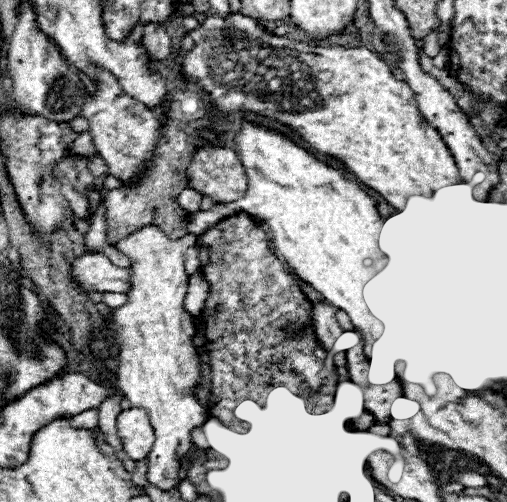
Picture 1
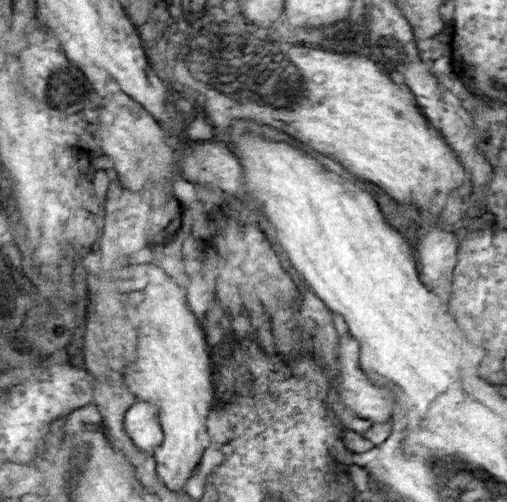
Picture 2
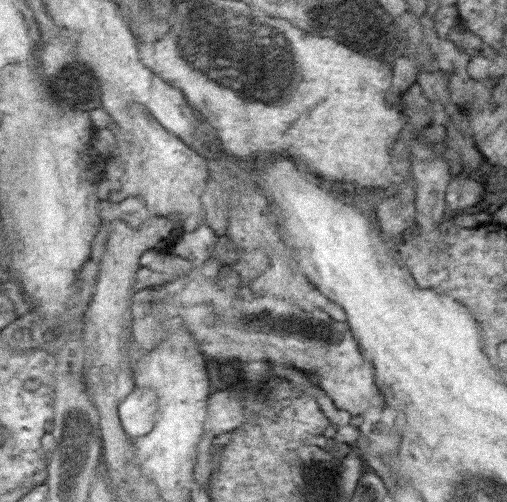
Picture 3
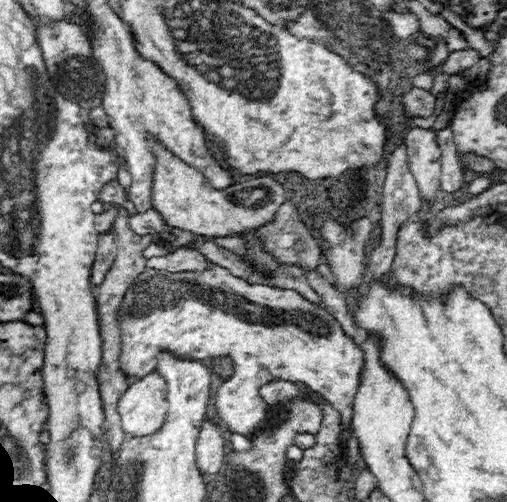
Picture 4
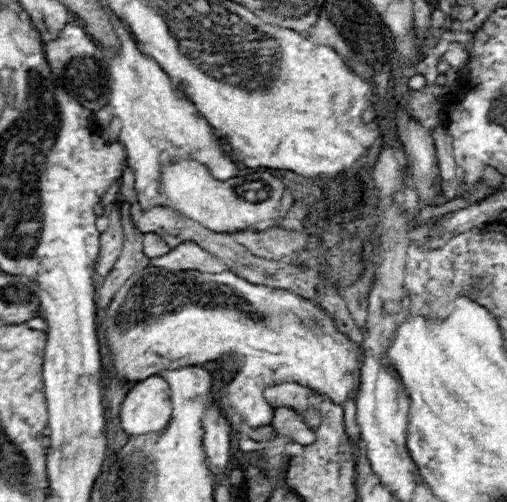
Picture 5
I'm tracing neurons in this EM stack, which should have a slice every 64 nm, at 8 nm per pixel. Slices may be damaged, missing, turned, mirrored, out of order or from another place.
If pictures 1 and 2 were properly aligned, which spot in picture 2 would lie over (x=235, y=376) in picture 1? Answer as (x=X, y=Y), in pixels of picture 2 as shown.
(x=239, y=382)

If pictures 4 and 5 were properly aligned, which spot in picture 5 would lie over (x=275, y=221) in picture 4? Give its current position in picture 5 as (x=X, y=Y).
(x=273, y=217)

